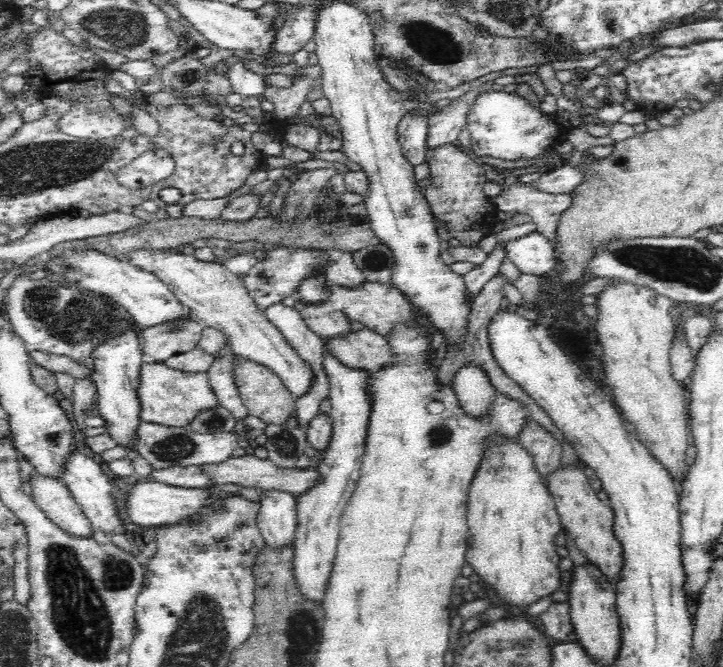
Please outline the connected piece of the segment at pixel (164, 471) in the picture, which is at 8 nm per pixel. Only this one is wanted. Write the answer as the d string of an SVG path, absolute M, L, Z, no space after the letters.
M170 466L170 468L152 468L150 470L150 479L162 485L205 489L210 487L210 481L206 475L198 469L198 466Z

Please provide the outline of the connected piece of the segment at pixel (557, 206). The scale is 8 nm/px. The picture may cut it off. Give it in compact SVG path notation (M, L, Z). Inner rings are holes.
M516 179L514 184L501 187L496 198L491 201L498 210L526 214L536 225L536 231L554 242L558 221L563 210L571 203L569 193L548 194L538 192Z

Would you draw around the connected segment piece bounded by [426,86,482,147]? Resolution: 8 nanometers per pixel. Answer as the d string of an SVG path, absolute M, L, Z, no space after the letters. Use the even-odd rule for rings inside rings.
M480 86L470 88L462 96L454 98L442 112L434 114L428 119L428 147L435 147L444 143L457 143L460 130L466 127L470 112L478 100L482 90Z

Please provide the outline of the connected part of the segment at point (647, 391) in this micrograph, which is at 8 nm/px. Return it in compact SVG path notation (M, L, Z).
M617 278L610 279L610 281L612 281L612 286L600 292L595 303L598 308L598 316L595 318L596 326L598 326L596 330L598 330L602 348L604 348L606 384L612 390L613 401L615 406L620 408L624 422L634 424L637 430L637 440L646 447L651 457L666 468L670 479L680 490L687 480L692 464L686 461L686 450L690 448L688 444L688 438L690 438L689 404L686 402L682 382L674 379L670 364L670 350L674 346L676 326L669 308L676 304L649 288L620 282Z

